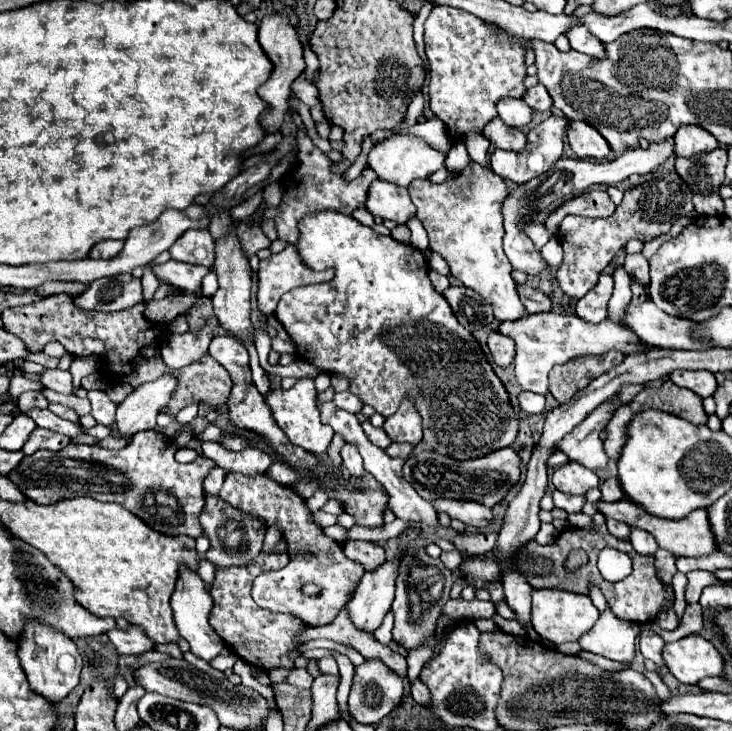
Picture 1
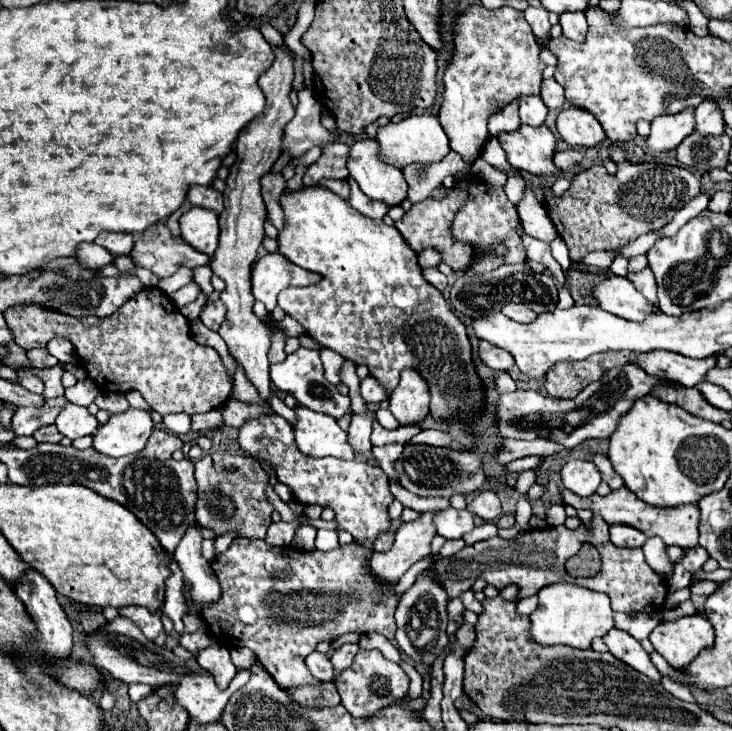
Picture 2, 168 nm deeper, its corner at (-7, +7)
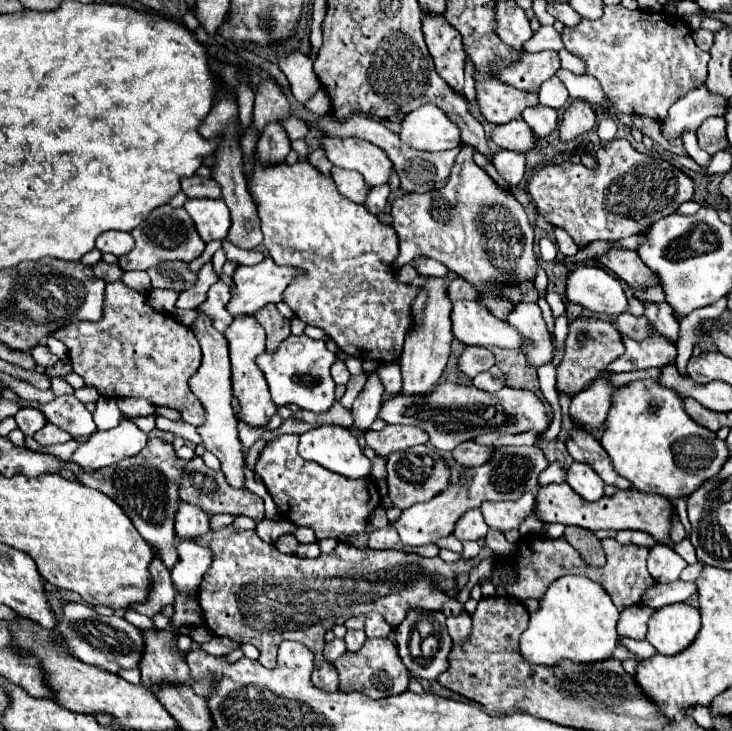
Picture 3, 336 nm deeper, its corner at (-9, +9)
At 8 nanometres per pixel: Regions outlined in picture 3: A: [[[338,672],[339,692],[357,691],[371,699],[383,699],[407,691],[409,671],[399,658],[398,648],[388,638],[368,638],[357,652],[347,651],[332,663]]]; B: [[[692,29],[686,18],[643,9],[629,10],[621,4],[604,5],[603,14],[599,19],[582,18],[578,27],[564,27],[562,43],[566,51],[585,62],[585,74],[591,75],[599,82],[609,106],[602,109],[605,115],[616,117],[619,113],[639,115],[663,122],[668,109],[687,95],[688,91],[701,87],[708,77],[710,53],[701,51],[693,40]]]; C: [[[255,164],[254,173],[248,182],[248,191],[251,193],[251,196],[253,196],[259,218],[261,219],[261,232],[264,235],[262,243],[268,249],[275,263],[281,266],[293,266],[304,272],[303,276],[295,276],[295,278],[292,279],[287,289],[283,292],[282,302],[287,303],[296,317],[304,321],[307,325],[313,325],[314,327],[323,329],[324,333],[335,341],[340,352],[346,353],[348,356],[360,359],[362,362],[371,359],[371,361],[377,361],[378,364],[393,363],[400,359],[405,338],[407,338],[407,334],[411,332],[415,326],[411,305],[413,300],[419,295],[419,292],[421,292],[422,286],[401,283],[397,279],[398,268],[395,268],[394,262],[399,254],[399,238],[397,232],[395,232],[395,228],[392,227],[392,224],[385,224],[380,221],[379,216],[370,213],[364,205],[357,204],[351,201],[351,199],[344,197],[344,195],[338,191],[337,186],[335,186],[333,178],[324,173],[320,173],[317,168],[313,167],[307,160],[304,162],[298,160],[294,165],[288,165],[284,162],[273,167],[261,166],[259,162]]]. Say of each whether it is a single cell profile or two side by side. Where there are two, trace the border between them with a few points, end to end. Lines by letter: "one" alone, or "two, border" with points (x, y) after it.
A: one
B: one
C: one

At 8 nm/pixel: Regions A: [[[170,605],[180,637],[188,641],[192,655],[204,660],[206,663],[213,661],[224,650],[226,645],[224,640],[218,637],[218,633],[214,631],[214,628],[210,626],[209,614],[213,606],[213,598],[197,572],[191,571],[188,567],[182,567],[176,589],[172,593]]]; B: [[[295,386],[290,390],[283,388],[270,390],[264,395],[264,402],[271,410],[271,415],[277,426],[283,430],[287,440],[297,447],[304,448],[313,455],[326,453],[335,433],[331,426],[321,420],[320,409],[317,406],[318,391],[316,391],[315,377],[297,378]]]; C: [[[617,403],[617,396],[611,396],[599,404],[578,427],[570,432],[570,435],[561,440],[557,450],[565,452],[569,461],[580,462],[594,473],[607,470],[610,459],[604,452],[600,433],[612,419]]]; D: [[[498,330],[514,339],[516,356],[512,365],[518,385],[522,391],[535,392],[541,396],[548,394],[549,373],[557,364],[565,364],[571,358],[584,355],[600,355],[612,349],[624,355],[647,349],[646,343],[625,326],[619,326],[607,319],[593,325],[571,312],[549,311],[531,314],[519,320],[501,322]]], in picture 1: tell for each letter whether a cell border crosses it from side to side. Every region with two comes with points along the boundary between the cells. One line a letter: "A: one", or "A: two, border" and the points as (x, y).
A: one
B: one
C: one
D: one

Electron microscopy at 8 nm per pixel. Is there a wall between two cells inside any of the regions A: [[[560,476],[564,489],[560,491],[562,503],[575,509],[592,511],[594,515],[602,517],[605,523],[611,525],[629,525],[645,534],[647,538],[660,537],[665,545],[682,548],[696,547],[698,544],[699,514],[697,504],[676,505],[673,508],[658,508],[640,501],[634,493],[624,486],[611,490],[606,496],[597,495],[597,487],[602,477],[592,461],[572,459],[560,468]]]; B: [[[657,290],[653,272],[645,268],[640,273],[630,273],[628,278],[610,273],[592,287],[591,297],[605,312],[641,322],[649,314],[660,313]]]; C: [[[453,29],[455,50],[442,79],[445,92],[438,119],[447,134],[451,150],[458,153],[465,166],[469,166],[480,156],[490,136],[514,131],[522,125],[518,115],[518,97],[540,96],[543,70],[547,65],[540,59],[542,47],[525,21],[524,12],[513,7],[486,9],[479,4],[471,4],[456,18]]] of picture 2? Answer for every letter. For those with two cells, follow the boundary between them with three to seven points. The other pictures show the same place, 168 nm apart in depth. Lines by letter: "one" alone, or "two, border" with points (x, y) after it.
A: two, border (564, 488), (568, 488), (583, 497), (596, 494)
B: two, border (628, 277), (634, 288), (656, 307)
C: two, border (517, 99), (515, 98), (502, 104), (488, 118), (487, 129), (490, 135)

